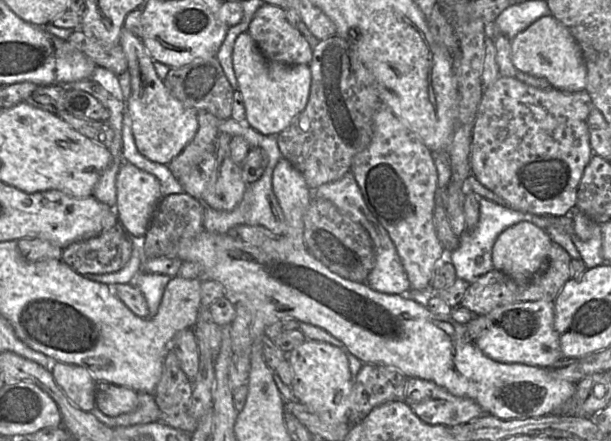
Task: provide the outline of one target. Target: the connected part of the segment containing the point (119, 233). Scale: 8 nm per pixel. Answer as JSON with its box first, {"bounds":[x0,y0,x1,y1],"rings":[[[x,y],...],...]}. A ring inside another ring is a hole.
{"bounds":[61,222,133,274],"rings":[[[120,222],[100,234],[75,241],[62,249],[61,261],[78,274],[107,274],[121,270],[129,261],[133,249],[133,239]]]}

